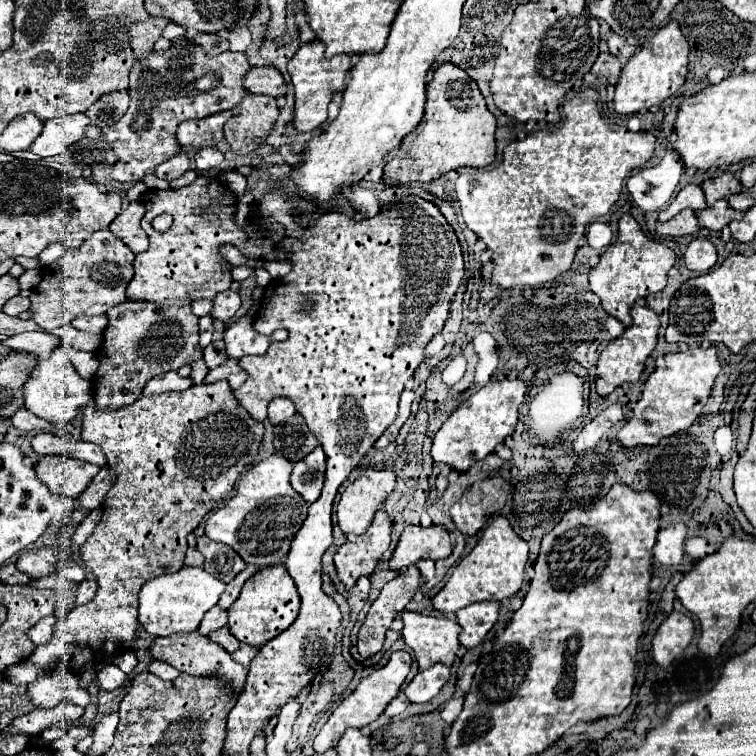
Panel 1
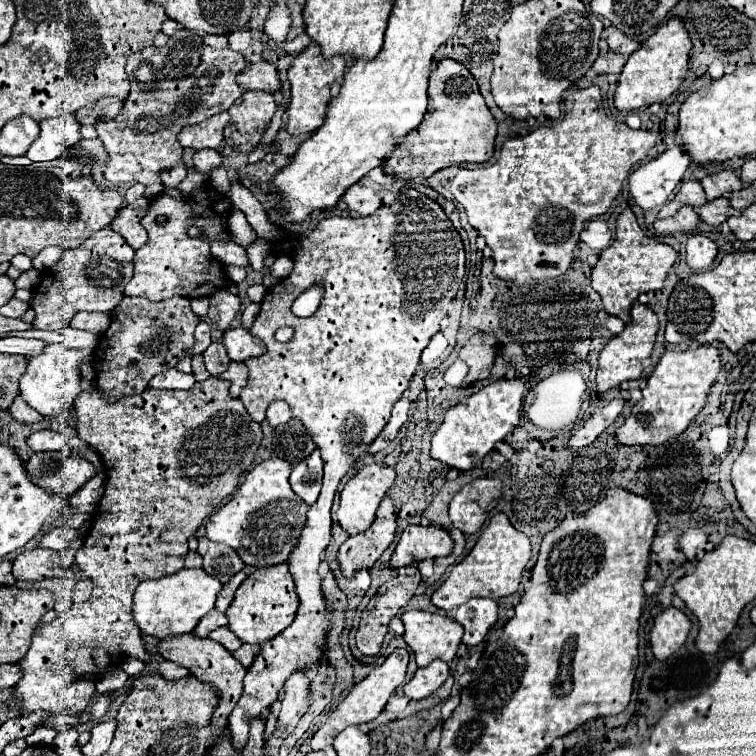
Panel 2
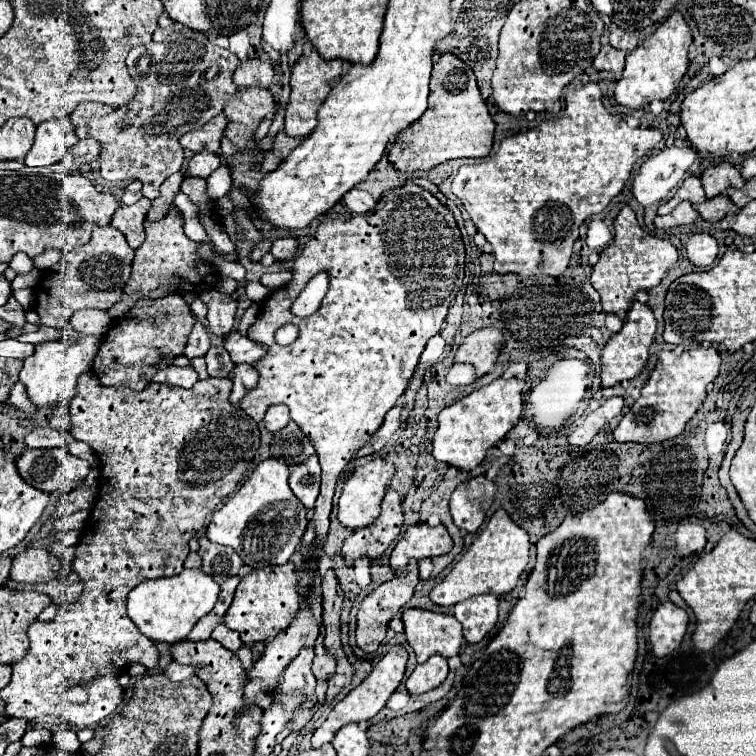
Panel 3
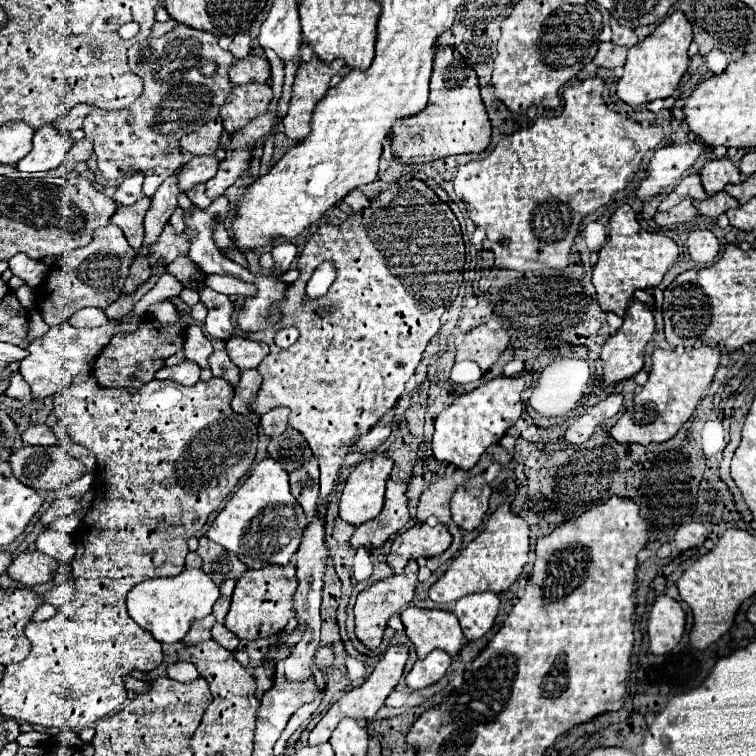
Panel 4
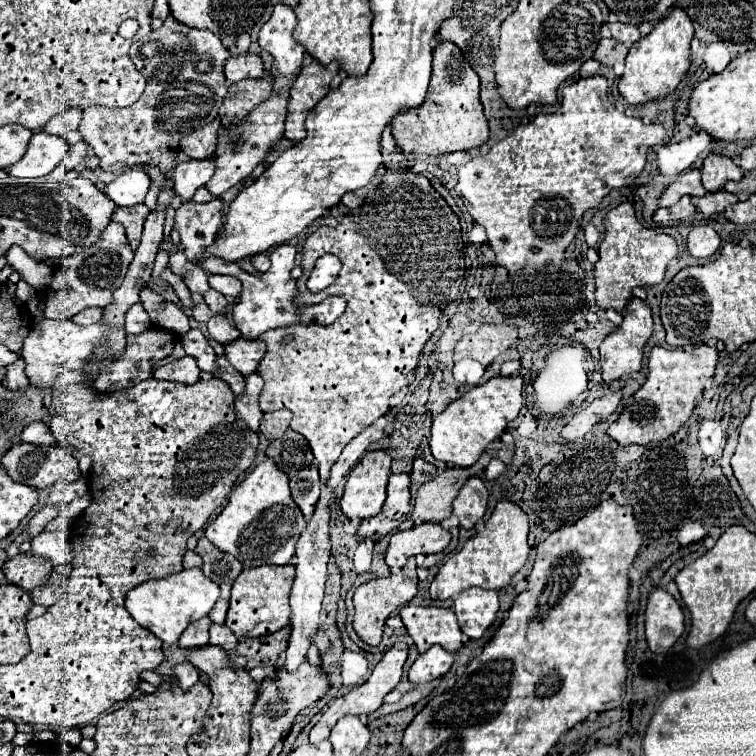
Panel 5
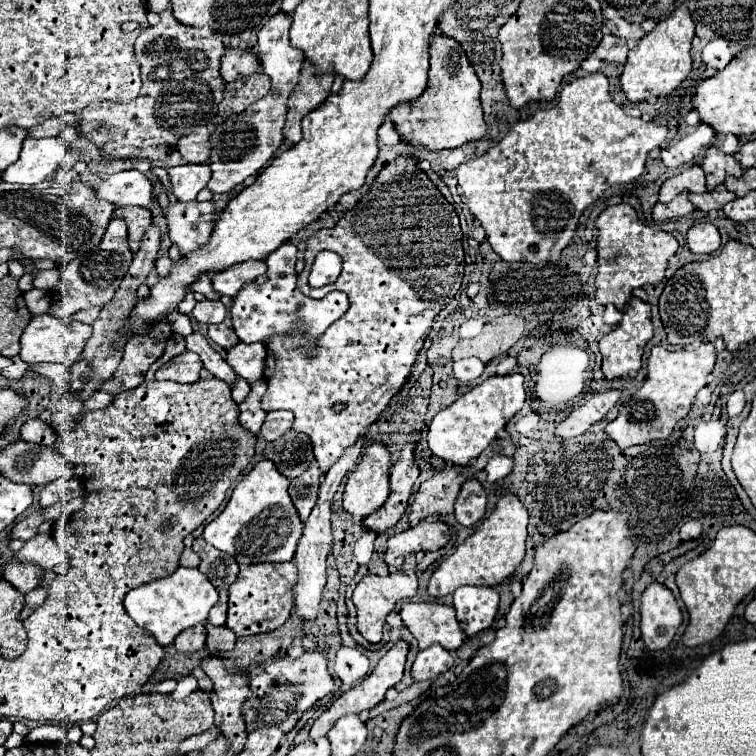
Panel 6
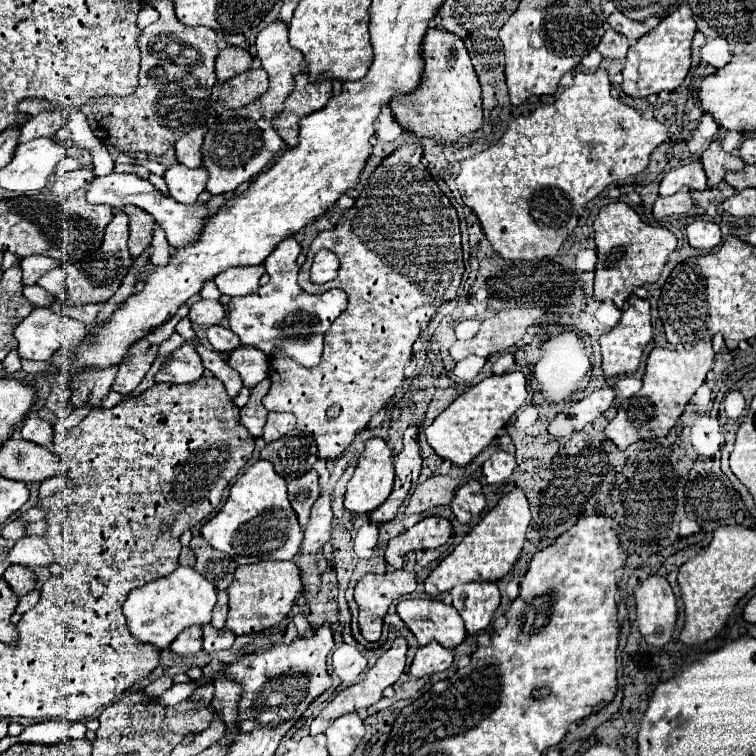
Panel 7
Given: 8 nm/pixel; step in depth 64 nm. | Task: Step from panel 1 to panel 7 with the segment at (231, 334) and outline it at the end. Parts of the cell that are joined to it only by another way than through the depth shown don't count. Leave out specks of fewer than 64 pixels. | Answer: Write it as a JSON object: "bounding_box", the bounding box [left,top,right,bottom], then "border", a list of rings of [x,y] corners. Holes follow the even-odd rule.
{"bounding_box":[228,346,268,388],"border":[[[240,346],[232,350],[228,364],[240,374],[246,388],[254,388],[258,382],[268,378],[268,358],[258,348]]]}

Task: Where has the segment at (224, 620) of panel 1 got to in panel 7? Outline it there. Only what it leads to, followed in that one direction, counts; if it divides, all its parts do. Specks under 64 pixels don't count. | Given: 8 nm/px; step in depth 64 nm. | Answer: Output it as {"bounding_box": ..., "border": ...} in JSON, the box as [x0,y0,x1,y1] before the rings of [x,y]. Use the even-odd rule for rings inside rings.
{"bounding_box":[170,628,202,656],"border":[[[188,628],[184,630],[170,646],[170,650],[178,656],[190,656],[202,650],[202,628]]]}

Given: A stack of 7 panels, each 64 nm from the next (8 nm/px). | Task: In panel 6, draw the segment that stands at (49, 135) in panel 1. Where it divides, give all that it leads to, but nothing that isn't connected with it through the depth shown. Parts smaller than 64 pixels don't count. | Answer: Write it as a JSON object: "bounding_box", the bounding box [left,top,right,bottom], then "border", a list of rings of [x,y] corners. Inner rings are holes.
{"bounding_box":[2,138,66,184],"border":[[[26,138],[20,158],[2,172],[4,182],[40,184],[48,180],[66,158],[66,144],[60,138]]]}

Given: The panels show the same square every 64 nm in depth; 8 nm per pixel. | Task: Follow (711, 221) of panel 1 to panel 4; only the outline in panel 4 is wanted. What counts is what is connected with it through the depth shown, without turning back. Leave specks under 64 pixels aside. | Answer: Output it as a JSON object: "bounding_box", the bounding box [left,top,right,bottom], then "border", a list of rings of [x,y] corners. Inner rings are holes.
{"bounding_box":[694,192,738,218],"border":[[[718,192],[716,196],[708,196],[706,200],[694,200],[694,206],[698,208],[700,214],[710,216],[710,218],[718,218],[720,214],[724,214],[730,208],[738,208],[738,200],[732,198],[726,192]]]}

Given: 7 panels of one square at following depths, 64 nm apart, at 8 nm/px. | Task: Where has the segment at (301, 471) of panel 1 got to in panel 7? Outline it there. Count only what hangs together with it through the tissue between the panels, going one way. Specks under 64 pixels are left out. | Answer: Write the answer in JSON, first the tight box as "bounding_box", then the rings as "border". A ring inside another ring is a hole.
{"bounding_box":[288,470,320,528],"border":[[[316,470],[306,472],[304,476],[288,482],[288,500],[298,516],[300,528],[304,528],[310,520],[310,510],[314,502],[318,500],[320,488],[318,488],[318,474]]]}

